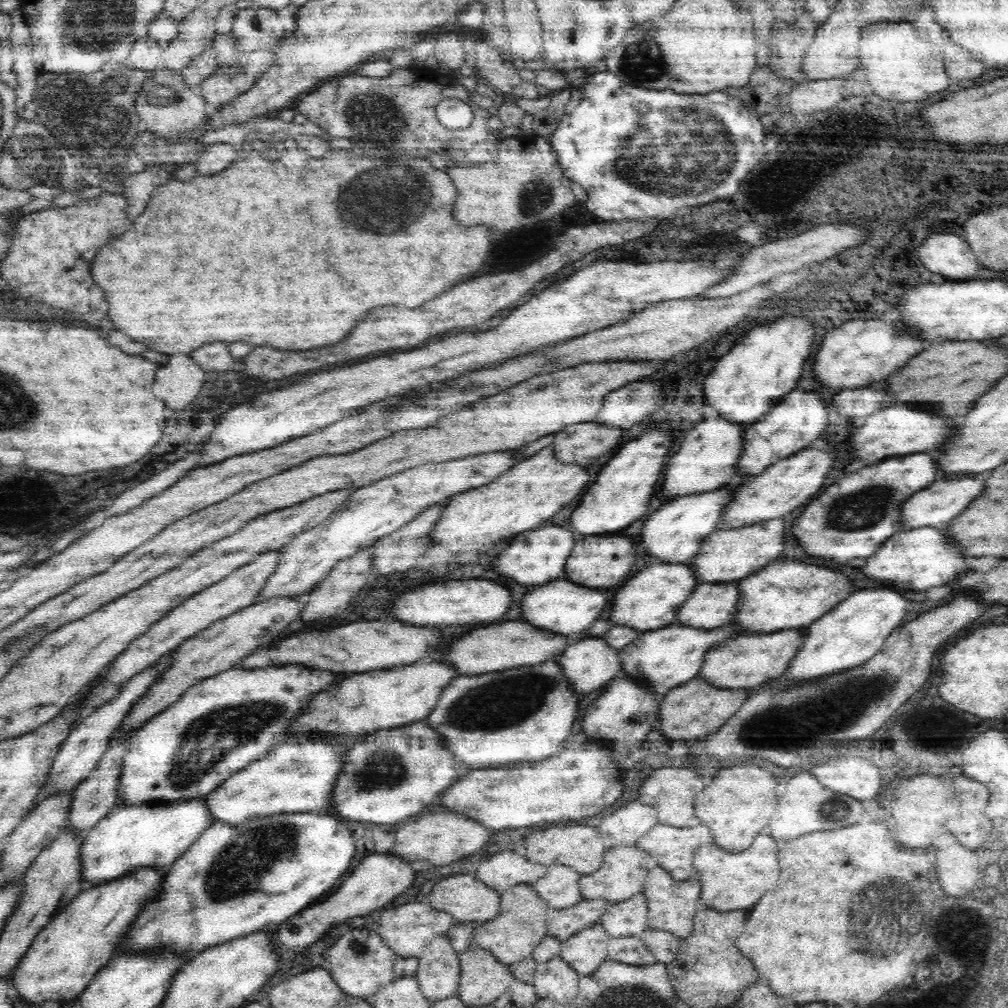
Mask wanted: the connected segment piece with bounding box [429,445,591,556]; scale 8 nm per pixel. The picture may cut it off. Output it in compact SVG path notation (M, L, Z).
M553 445L547 446L540 450L540 454L518 462L518 466L502 474L496 482L488 482L453 497L443 508L439 521L435 522L429 546L441 544L455 556L468 550L484 552L500 540L532 530L540 522L552 518L564 504L582 496L590 484L588 472L578 462L564 464L554 460Z

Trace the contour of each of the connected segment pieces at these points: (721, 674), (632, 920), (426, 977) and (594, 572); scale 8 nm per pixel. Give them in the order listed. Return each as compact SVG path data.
M784 629L771 633L740 634L728 642L716 644L704 656L698 678L704 679L711 686L720 689L758 688L762 684L778 679L794 660L796 652L802 648L805 629Z
M644 893L608 903L599 923L611 937L634 936L648 930L648 905Z
M433 938L418 960L419 967L415 977L422 994L429 1001L457 996L461 963L458 952L450 946L448 938Z
M606 534L602 535L588 535L584 537L584 540L576 542L574 548L572 548L572 554L570 558L566 560L566 566L564 566L564 578L572 580L580 586L590 586L590 588L608 588L608 586L616 586L624 580L624 576L634 568L636 564L636 540L630 540L630 536L618 536L618 534Z

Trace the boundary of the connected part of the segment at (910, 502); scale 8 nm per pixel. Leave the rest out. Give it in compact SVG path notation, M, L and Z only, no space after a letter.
M956 476L956 478L936 480L932 486L918 490L906 502L902 502L902 508L900 508L902 530L925 526L946 526L952 518L956 518L962 510L966 510L970 502L982 494L982 490L984 490L984 482L974 476Z

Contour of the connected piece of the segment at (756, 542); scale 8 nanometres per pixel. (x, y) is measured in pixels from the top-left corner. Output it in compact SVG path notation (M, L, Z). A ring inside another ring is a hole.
M784 518L760 521L740 528L722 527L711 532L694 556L692 567L699 582L739 581L776 560L784 550Z

